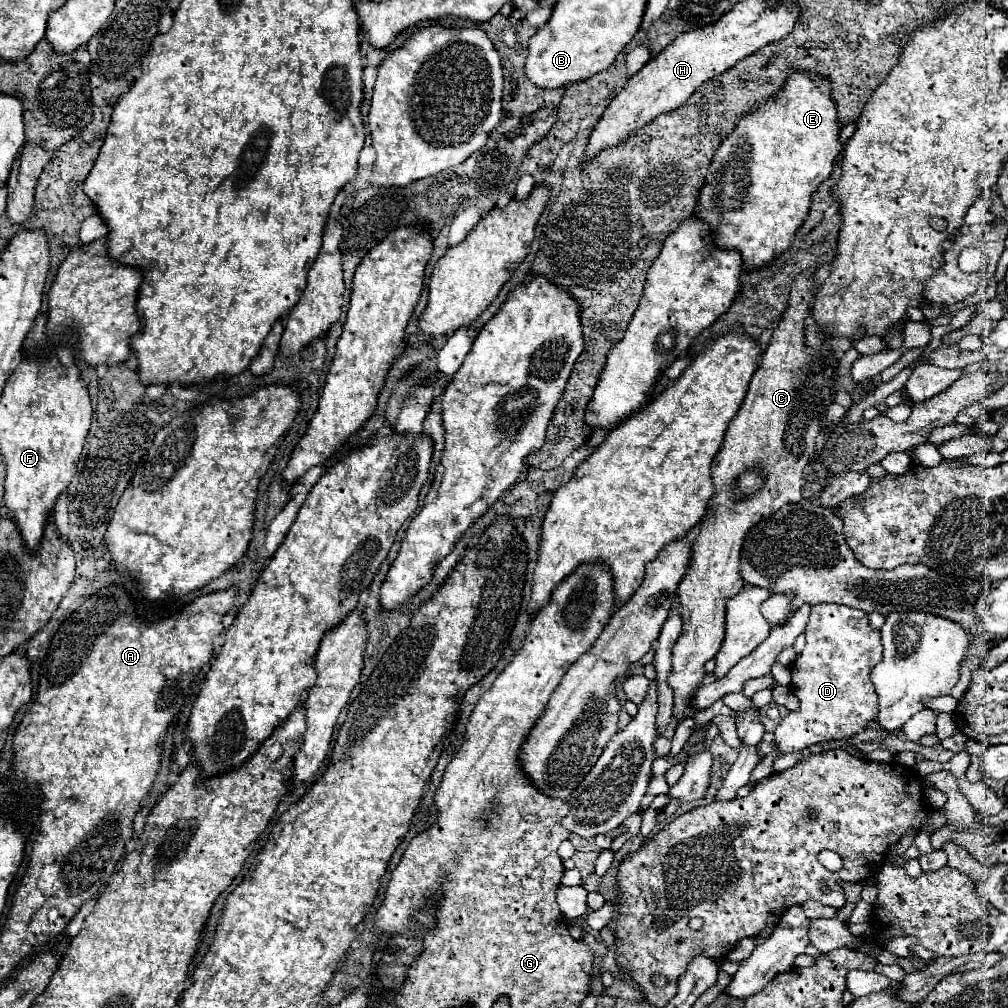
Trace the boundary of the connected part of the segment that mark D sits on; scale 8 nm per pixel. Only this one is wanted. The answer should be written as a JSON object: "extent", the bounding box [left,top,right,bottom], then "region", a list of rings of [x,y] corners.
{"extent":[752,604,882,780],"region":[[[816,604],[812,606],[808,626],[806,626],[806,646],[790,666],[792,670],[792,692],[800,702],[800,708],[796,712],[788,712],[782,720],[782,724],[774,730],[774,742],[776,750],[766,755],[764,760],[758,762],[758,766],[752,772],[752,780],[764,780],[773,774],[773,764],[776,758],[802,752],[804,748],[810,748],[812,744],[832,742],[832,740],[848,740],[854,734],[868,728],[870,722],[876,722],[876,710],[878,710],[878,696],[874,690],[874,684],[870,680],[872,668],[882,660],[882,642],[880,642],[880,630],[874,630],[868,624],[868,616],[862,610],[842,606],[842,604]]]}

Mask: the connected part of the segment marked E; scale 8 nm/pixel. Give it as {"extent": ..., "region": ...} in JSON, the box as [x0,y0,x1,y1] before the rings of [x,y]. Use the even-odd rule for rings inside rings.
{"extent":[694,72,842,268],"region":[[[792,72],[788,76],[788,80],[784,82],[782,90],[778,90],[772,98],[766,98],[764,102],[756,102],[756,106],[752,108],[752,112],[744,114],[740,120],[736,120],[736,126],[734,130],[720,142],[714,158],[712,158],[712,164],[708,168],[708,174],[706,174],[706,184],[702,186],[700,190],[700,196],[698,196],[698,204],[696,204],[696,210],[694,214],[702,220],[706,220],[710,224],[710,228],[714,230],[714,242],[720,246],[720,248],[736,248],[740,250],[742,258],[744,258],[744,268],[760,268],[764,264],[768,264],[772,258],[776,258],[776,254],[780,252],[786,252],[788,246],[792,244],[794,240],[794,232],[798,230],[798,226],[808,218],[808,210],[810,210],[810,198],[812,194],[816,192],[816,188],[830,178],[832,170],[834,170],[834,162],[838,158],[838,154],[842,152],[842,144],[840,144],[840,124],[838,124],[838,108],[832,100],[832,86],[830,86],[830,80],[824,78],[824,76],[818,76],[818,74],[812,74],[812,72]]]}

